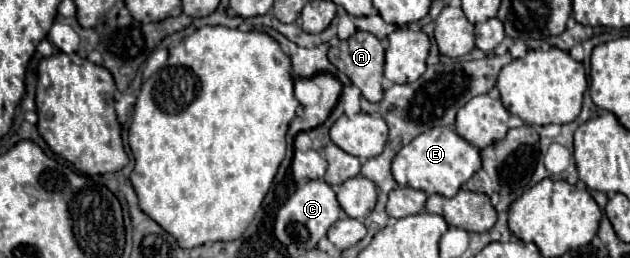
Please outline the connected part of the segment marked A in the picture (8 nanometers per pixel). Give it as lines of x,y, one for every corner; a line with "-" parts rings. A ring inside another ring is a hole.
359,30
351,38
331,46
327,56
339,72
349,76
369,102
379,102
383,98
381,80
385,50
373,34

